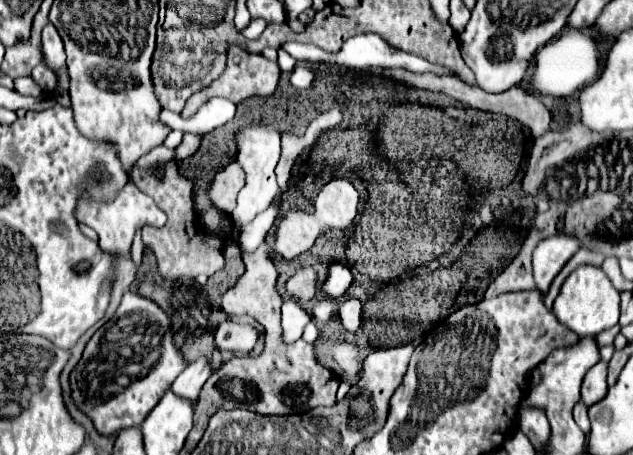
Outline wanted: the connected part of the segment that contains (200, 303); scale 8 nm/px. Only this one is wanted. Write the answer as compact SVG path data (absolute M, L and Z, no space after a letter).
M232 246L232 258L234 260L234 268L232 264L224 270L220 270L218 274L214 274L208 284L200 286L196 284L194 280L184 280L184 278L178 278L178 280L164 280L160 274L158 274L158 266L156 266L156 258L150 250L144 252L144 262L138 270L138 278L132 286L134 292L154 300L160 308L164 308L164 312L170 316L172 320L172 332L176 336L176 344L178 348L182 350L184 358L188 362L194 362L198 356L206 356L208 360L212 360L212 354L216 352L216 344L214 344L214 332L218 328L220 322L226 320L226 314L220 306L220 298L224 294L224 290L228 290L244 272L244 266L242 266L242 260L240 260L240 250L238 246Z

